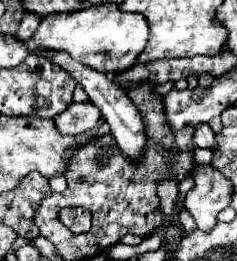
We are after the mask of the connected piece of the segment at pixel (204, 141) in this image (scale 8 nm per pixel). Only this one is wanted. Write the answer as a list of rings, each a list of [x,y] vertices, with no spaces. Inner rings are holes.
[[[202,123],[202,127],[196,127],[194,143],[198,147],[214,147],[214,131],[210,129],[208,123]]]

